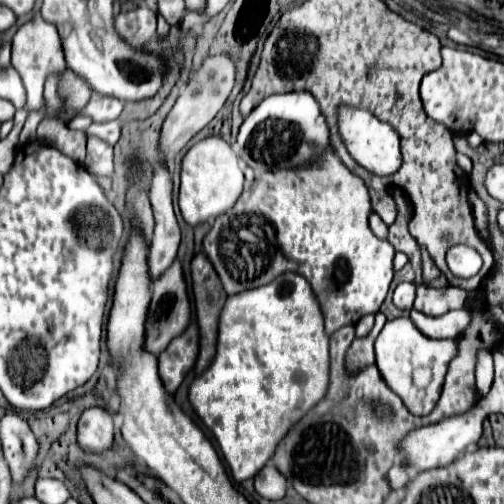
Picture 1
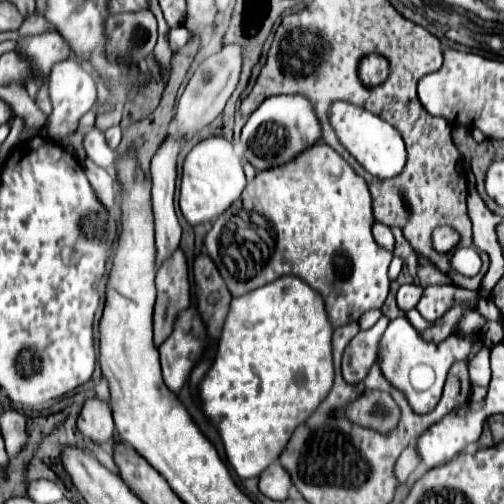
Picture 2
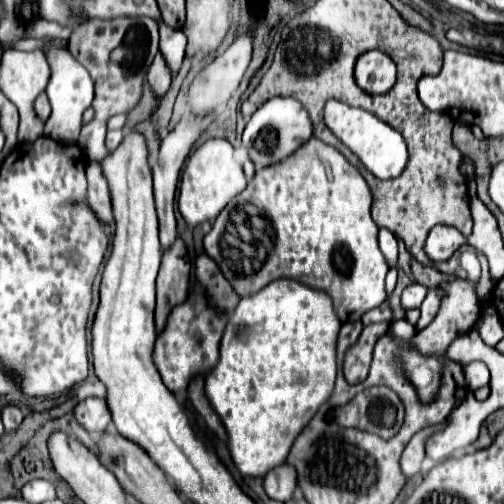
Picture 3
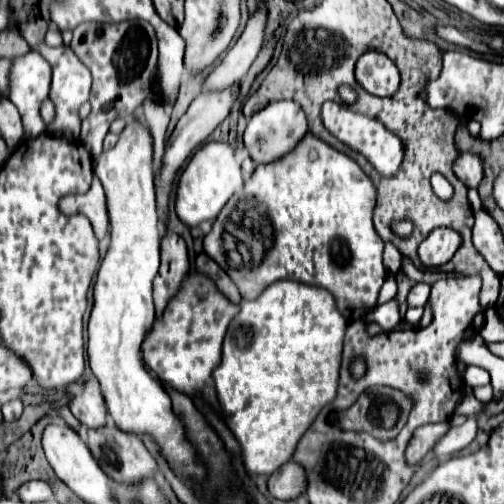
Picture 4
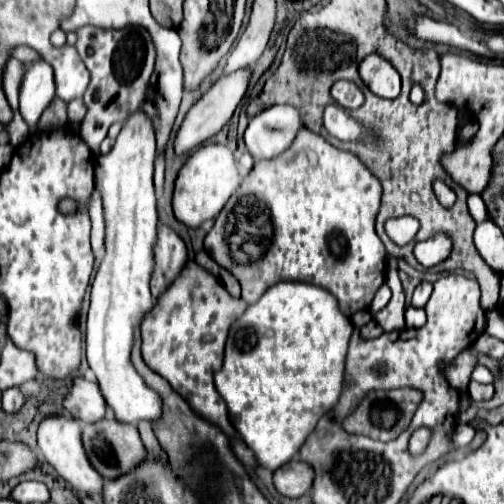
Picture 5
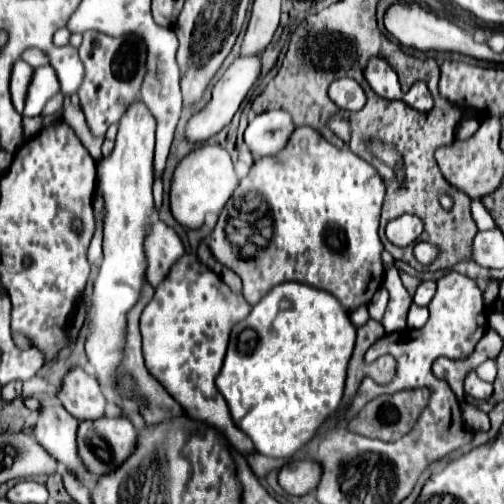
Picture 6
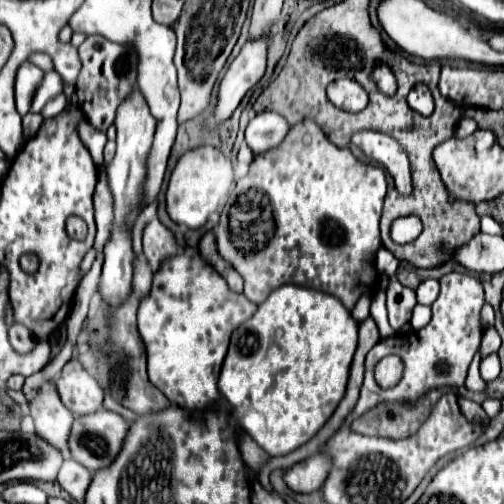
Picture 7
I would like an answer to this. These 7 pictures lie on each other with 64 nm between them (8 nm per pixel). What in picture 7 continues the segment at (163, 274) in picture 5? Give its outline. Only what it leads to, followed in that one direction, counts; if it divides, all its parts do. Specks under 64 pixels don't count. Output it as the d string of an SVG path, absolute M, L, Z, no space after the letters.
M158 218L150 220L150 224L144 226L142 242L144 242L144 254L148 256L148 262L154 272L160 268L160 262L164 258L176 254L176 240L172 232Z

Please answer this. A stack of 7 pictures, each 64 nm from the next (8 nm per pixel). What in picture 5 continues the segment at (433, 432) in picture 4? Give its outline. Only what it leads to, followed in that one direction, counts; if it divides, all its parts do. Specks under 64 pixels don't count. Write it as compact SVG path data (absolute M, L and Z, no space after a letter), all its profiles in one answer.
M418 428L410 438L410 452L420 454L426 448L428 440L430 440L430 430L428 428Z

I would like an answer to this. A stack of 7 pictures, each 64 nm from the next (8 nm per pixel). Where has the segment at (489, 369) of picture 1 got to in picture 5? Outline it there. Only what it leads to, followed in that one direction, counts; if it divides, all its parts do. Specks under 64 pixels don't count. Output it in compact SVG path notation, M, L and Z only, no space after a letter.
M476 366L476 368L474 368L474 372L472 372L472 380L482 382L482 384L492 384L494 374L492 374L486 366Z

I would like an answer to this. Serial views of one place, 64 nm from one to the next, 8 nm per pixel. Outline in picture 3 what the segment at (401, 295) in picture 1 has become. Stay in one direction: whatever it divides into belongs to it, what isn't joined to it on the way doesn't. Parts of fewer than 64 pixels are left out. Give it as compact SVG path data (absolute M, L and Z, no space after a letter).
M410 284L404 292L402 292L402 306L408 310L408 308L420 308L424 296L426 296L428 288L422 286L422 284Z

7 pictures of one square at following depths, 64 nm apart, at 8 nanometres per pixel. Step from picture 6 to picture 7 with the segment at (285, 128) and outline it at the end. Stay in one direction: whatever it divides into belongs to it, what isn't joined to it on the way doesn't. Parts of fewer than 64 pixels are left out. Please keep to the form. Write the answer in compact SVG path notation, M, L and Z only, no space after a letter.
M262 112L254 116L246 128L246 142L254 154L278 146L288 134L288 122L276 112Z

